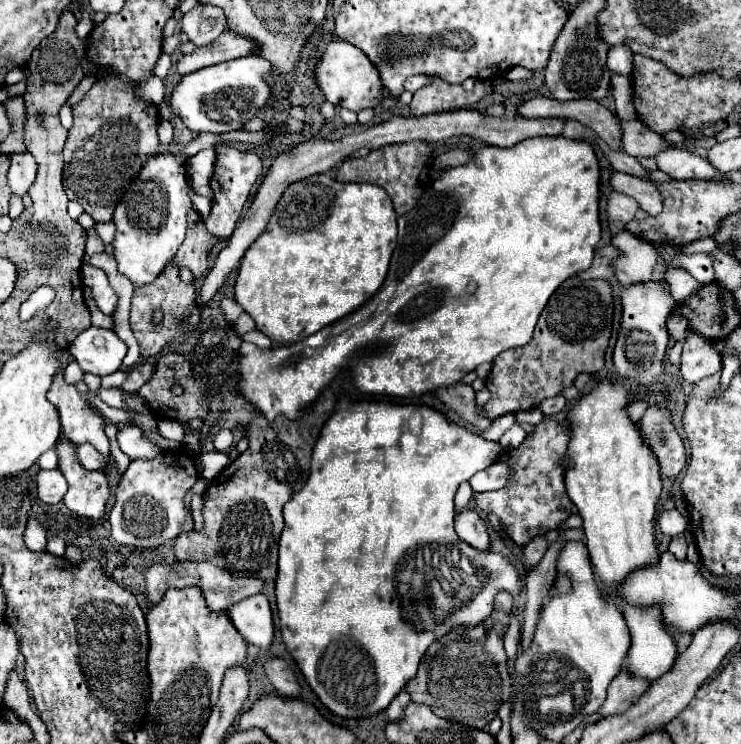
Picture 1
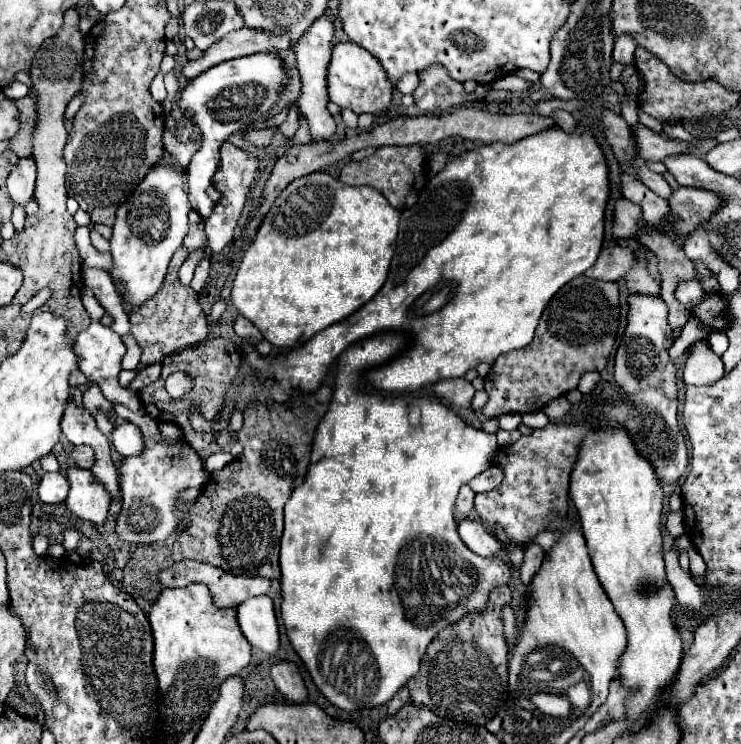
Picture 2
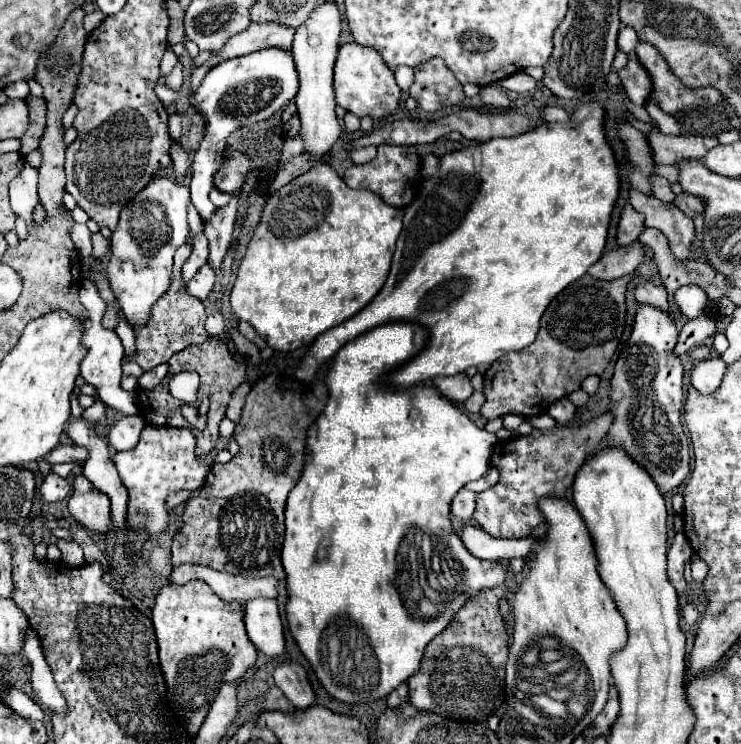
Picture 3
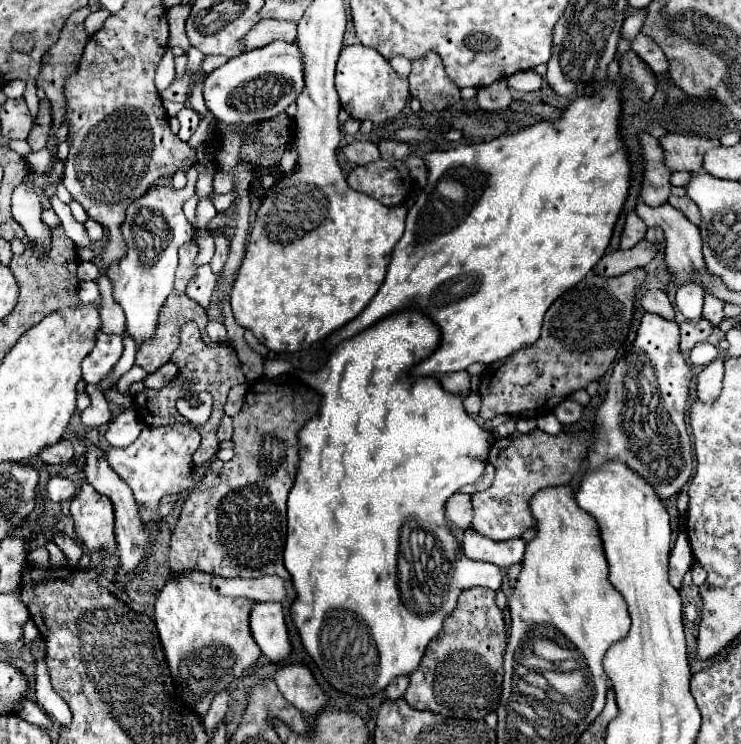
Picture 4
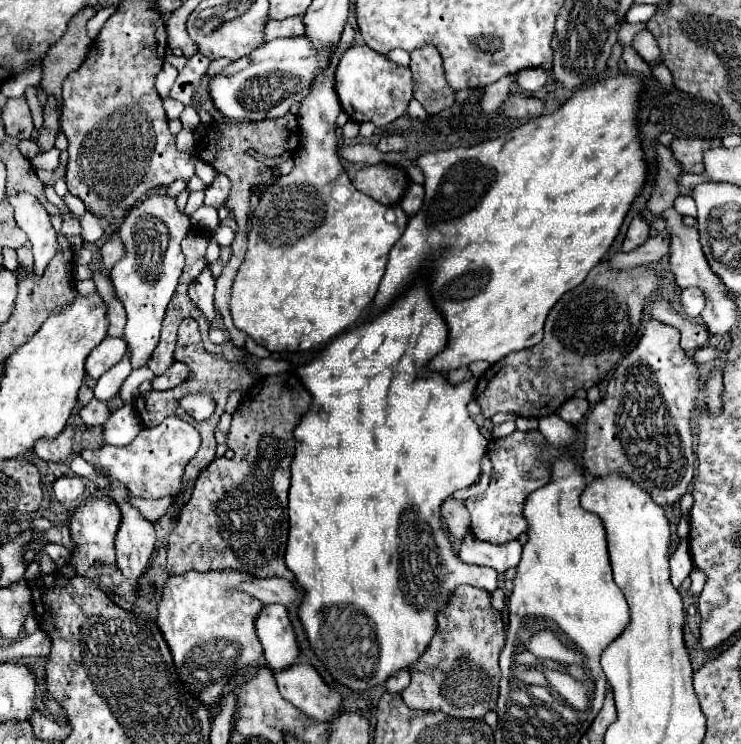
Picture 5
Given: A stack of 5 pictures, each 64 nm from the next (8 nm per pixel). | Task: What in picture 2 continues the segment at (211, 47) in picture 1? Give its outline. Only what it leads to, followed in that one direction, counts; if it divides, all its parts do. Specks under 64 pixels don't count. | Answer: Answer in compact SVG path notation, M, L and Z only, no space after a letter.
M242 28L236 32L228 32L228 36L222 36L216 44L212 44L212 48L206 48L198 60L188 60L182 68L182 74L188 80L192 80L220 62L258 52L278 52L284 58L294 56L292 52L288 52L288 48L290 48L288 36L272 36L266 30L260 32L252 28Z

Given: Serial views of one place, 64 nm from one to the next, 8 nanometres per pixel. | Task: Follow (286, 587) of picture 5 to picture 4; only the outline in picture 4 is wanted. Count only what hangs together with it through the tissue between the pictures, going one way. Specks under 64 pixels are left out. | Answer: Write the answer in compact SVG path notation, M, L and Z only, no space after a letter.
M214 576L212 588L222 596L244 596L254 602L282 602L286 596L284 582L278 576L262 576L262 578L224 578Z

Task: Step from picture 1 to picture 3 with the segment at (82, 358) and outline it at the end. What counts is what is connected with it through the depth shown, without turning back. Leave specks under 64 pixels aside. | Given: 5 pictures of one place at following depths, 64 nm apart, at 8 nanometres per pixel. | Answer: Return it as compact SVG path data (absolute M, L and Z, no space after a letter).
M84 282L84 286L80 288L80 302L84 304L86 312L88 312L88 320L90 326L84 330L82 336L82 346L88 350L84 360L80 362L80 374L84 376L84 380L88 384L92 384L100 396L100 400L116 410L120 410L122 414L138 414L138 406L136 406L136 394L134 392L126 392L120 388L120 378L122 378L122 358L124 358L124 346L118 338L118 334L114 330L106 330L102 326L102 316L106 312L106 302L100 298L98 288L92 282Z

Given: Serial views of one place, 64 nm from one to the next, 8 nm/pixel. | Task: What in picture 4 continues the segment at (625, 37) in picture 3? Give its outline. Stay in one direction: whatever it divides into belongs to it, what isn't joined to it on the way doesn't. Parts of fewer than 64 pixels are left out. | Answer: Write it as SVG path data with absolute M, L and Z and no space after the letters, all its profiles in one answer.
M636 10L632 16L628 16L626 20L624 20L624 26L622 26L622 38L624 40L628 40L628 42L632 42L636 36L638 36L638 32L640 32L640 28L642 28L642 22L644 22L644 12L642 10Z

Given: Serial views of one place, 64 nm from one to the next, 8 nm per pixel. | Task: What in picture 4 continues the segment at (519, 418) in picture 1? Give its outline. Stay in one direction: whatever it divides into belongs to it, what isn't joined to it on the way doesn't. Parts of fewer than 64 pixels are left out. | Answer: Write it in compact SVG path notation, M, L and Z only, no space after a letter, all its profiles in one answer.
M552 414L540 416L540 418L536 420L536 424L538 424L540 430L544 430L544 432L548 432L548 434L558 434L558 432L562 430L562 424L560 424Z

